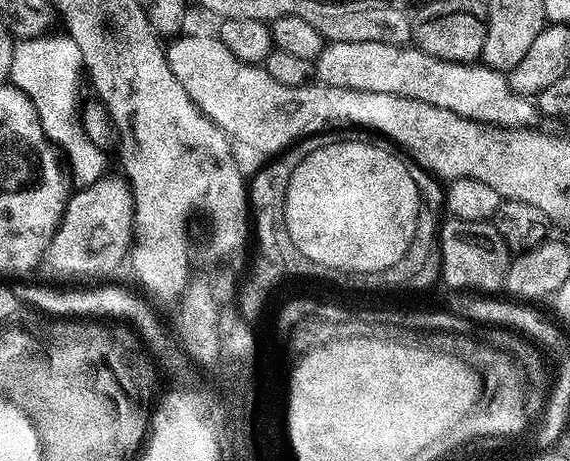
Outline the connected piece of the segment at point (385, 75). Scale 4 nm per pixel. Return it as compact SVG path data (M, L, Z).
M334 41L325 44L316 58L314 73L326 85L402 95L491 125L526 127L538 117L537 106L529 98L515 93L501 70L490 69L483 63L442 61L415 47Z

